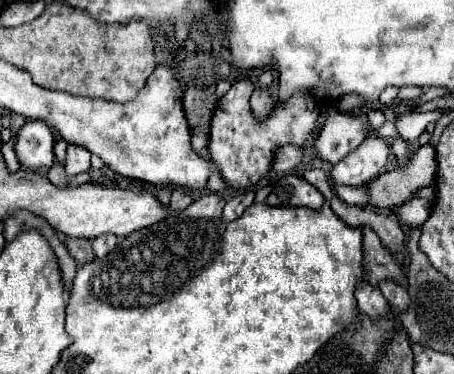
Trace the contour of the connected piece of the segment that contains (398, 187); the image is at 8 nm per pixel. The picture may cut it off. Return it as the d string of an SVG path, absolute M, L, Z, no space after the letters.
M422 145L412 155L412 159L406 167L386 171L368 185L370 205L380 207L380 209L382 207L390 209L390 207L402 205L420 187L432 185L432 179L436 179L436 171L438 171L438 161L436 161L434 147Z

